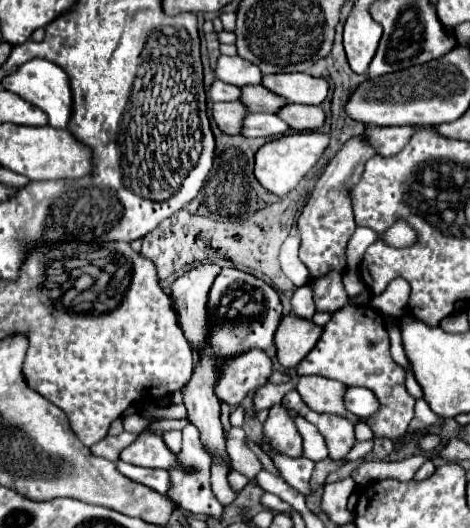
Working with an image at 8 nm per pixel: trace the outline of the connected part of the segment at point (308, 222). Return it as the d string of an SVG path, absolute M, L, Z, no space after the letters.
M353 136L347 140L341 150L335 154L335 158L329 162L321 178L317 180L311 198L307 206L303 208L299 216L299 236L301 236L301 248L299 258L309 268L309 284L315 290L315 304L317 310L337 312L339 308L349 304L349 296L343 288L343 248L347 246L347 238L351 238L355 226L353 214L351 214L351 202L347 198L347 186L351 182L359 180L359 174L363 174L363 164L373 158L377 152L367 142L365 136Z

